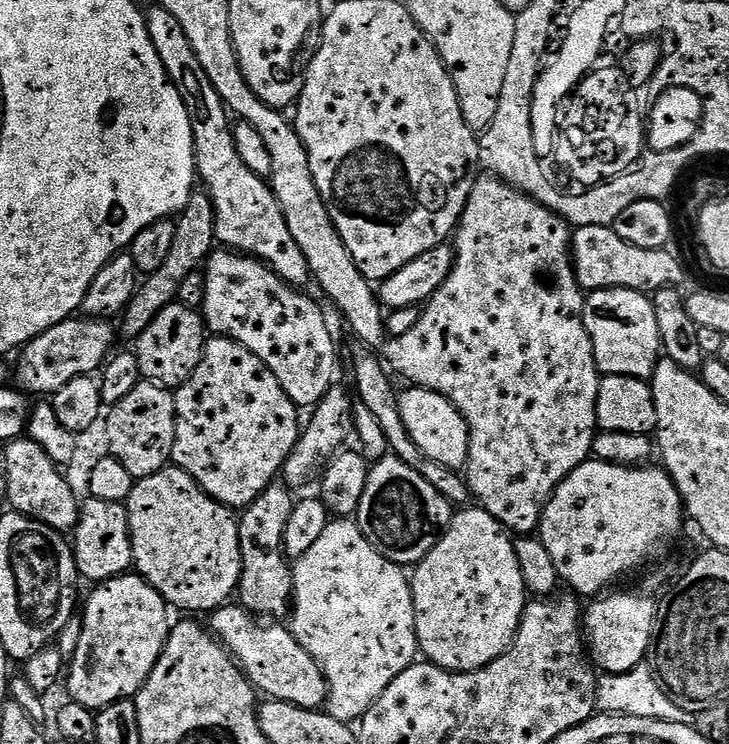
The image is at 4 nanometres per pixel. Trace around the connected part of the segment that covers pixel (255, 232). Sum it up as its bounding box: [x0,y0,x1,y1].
[146,6,309,286]

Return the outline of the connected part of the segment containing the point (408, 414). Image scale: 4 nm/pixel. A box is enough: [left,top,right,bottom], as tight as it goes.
[396,386,468,469]

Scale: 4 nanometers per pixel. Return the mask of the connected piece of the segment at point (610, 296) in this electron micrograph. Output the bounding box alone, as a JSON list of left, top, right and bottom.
[584,286,661,376]

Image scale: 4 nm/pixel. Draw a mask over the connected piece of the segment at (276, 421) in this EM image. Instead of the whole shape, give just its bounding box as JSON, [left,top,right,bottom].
[171,335,302,506]

